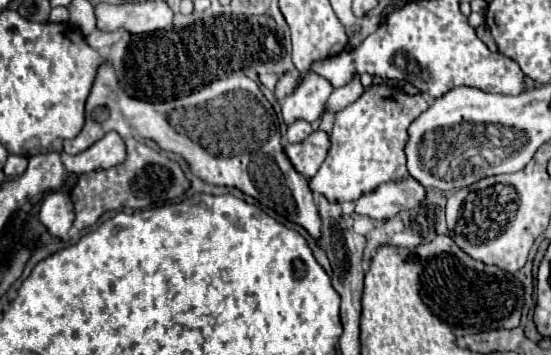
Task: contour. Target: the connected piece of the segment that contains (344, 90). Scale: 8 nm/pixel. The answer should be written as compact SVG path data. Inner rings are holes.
M355 77L349 85L345 85L345 87L341 87L341 89L335 89L335 91L331 93L325 111L329 111L329 113L341 111L341 107L353 103L353 99L359 99L359 97L361 97L361 91L365 91L365 89L361 87L359 77Z

